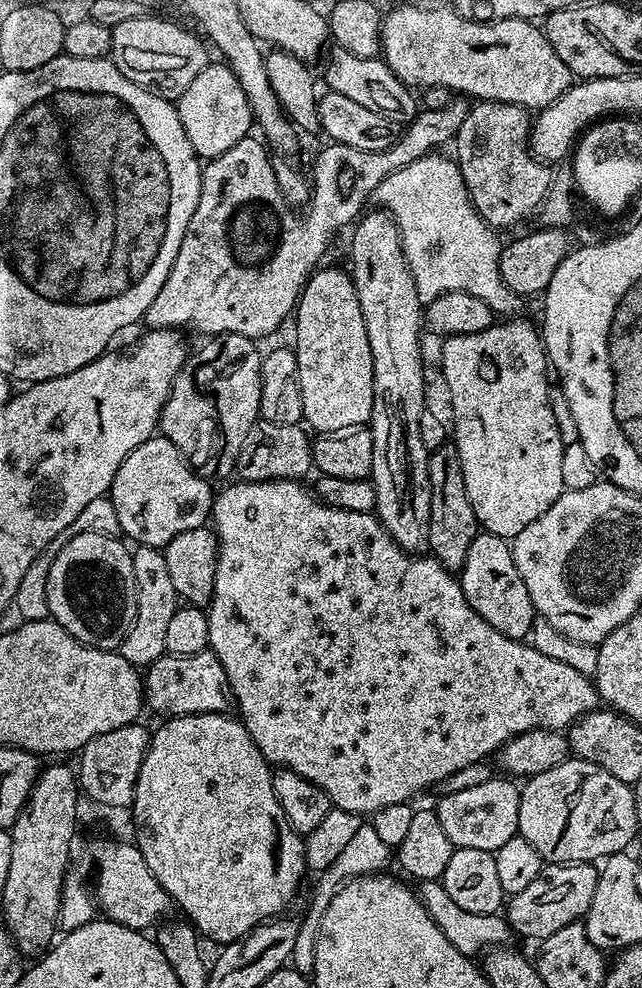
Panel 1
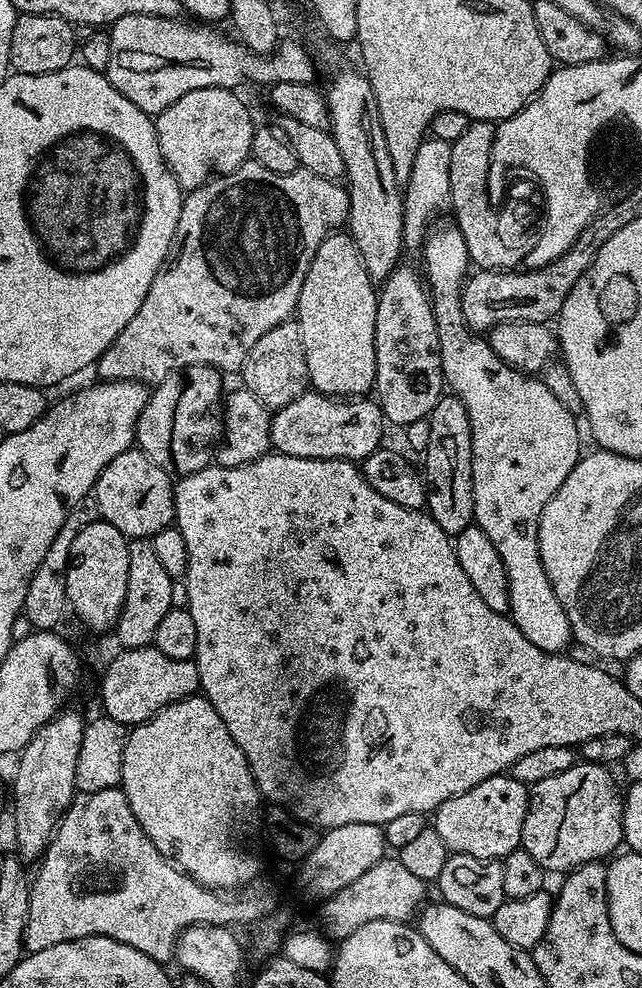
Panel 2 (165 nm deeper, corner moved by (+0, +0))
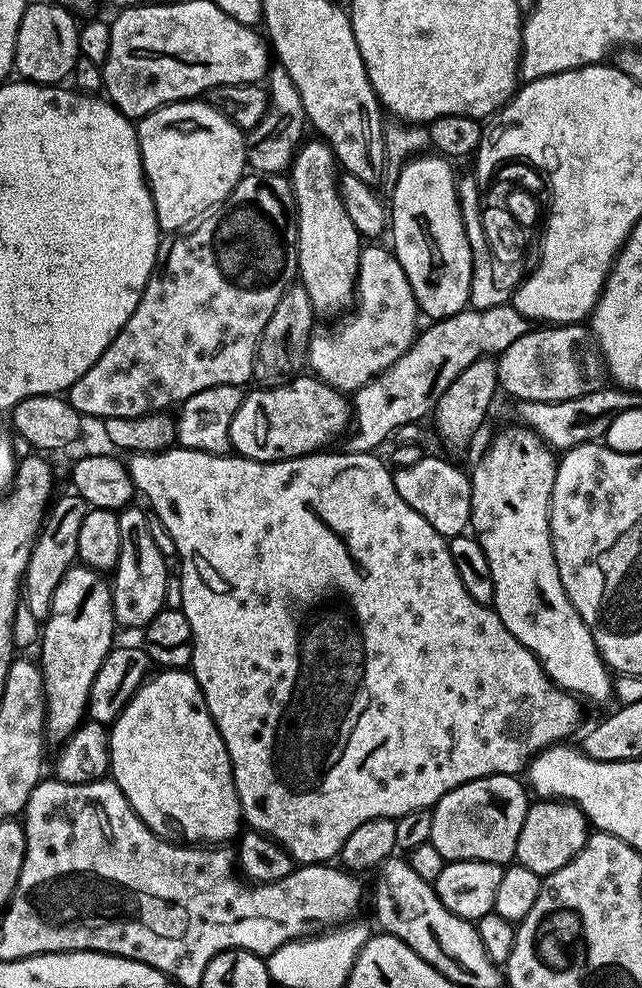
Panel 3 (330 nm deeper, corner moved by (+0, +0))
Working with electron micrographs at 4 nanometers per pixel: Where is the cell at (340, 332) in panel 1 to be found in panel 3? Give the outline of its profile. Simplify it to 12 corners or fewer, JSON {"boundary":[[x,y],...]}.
{"boundary":[[327,140],[292,160],[298,282],[324,317],[353,301],[362,237]]}

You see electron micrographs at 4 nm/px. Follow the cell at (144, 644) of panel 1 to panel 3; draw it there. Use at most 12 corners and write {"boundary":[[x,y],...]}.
{"boundary":[[121,508],[110,587],[121,629],[166,607],[169,561],[149,513]]}

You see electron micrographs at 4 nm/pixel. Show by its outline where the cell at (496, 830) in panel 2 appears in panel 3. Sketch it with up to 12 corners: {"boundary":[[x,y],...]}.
{"boundary":[[516,776],[478,778],[435,804],[446,862],[516,860],[530,803]]}

